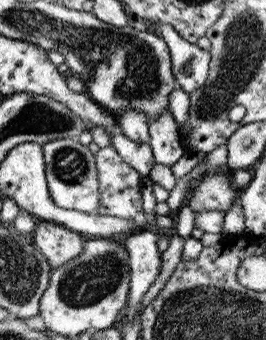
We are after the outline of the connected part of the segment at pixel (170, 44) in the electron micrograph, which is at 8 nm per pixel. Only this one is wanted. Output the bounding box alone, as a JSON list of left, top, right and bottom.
[153,24,210,95]

